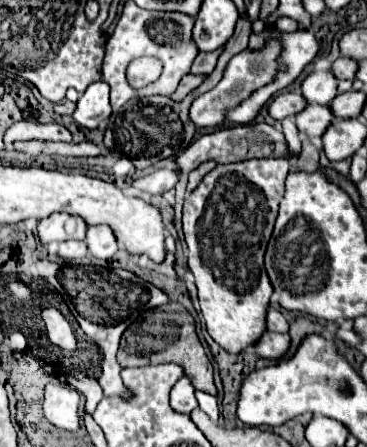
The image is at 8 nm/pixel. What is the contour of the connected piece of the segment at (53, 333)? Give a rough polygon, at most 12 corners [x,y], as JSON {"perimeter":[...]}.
{"perimeter":[[46,307],[42,321],[52,344],[76,349],[72,327],[58,309]]}

